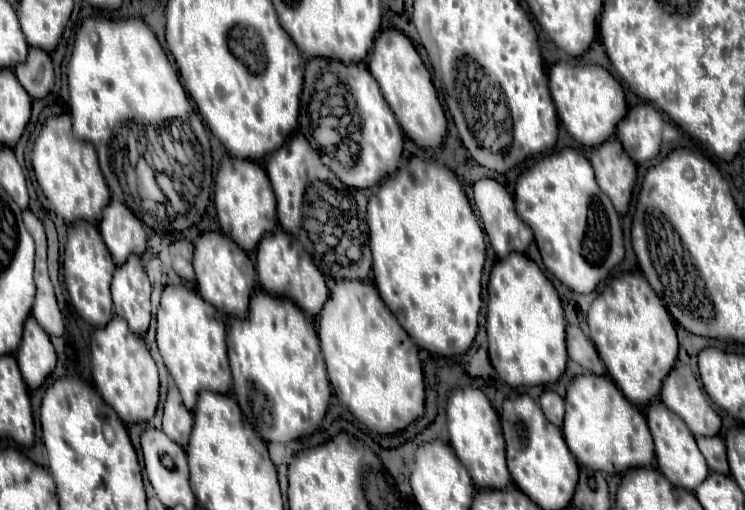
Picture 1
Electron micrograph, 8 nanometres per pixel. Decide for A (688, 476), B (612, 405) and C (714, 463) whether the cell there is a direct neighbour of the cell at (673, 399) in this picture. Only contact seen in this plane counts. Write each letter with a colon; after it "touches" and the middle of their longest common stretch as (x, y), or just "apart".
A: touches (677, 415)
B: apart
C: touches (707, 435)

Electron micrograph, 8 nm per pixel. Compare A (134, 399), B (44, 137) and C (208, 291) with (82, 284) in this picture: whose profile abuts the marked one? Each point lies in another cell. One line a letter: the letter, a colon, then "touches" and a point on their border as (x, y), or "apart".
A: touches (105, 323)
B: touches (82, 219)
C: apart

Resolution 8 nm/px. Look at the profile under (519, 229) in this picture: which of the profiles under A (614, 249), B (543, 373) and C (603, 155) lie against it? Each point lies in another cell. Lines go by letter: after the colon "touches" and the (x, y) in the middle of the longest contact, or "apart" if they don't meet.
A: touches (522, 218)
B: touches (510, 252)
C: apart

